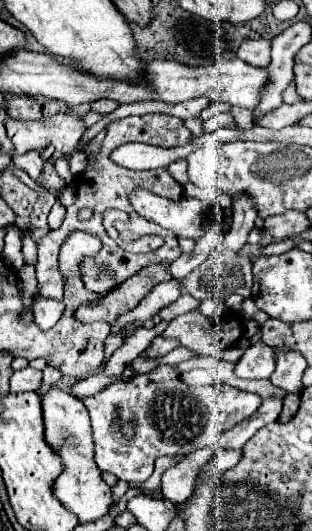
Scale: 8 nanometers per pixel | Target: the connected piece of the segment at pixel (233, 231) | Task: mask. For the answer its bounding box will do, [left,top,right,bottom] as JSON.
[178,197,256,301]

